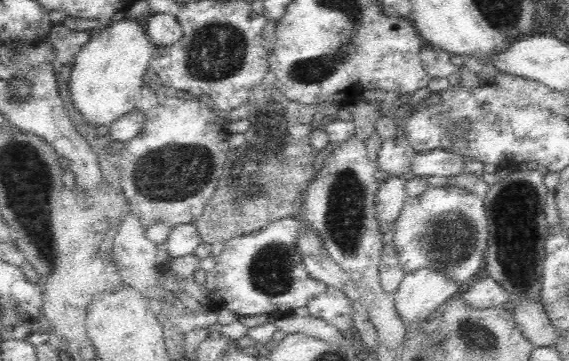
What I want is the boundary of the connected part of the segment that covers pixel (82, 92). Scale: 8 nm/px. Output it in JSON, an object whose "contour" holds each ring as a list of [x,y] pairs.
{"contour":[[[123,19],[98,29],[78,51],[68,77],[68,89],[80,120],[90,127],[110,126],[134,110],[140,97],[143,75],[150,67],[154,45],[137,21]]]}

